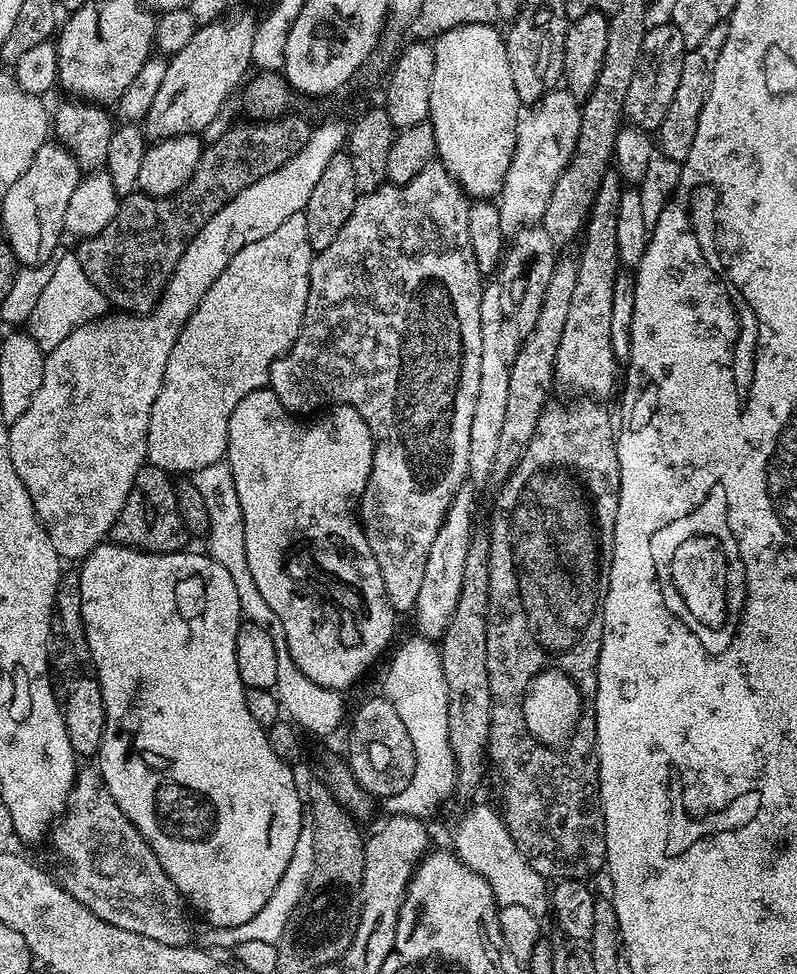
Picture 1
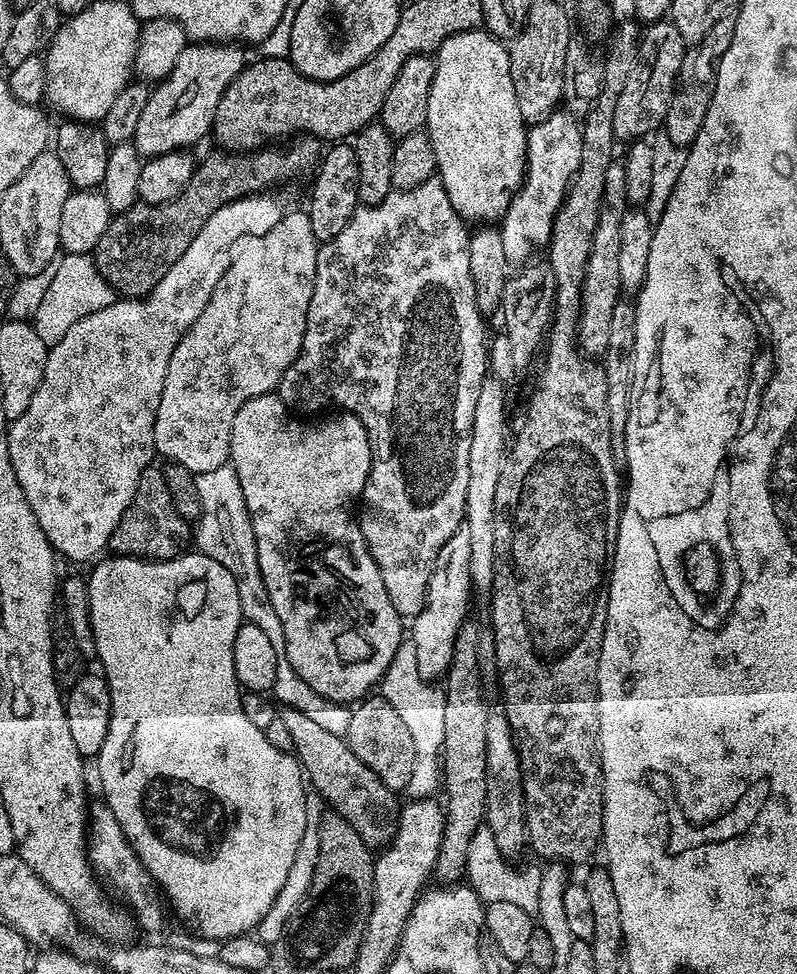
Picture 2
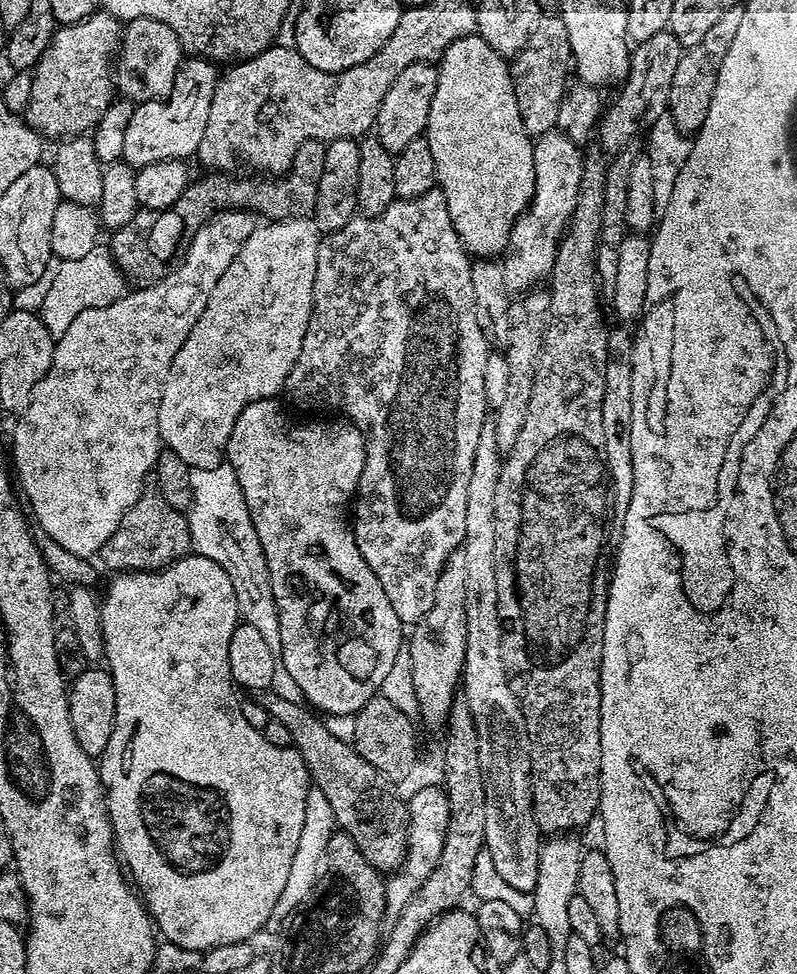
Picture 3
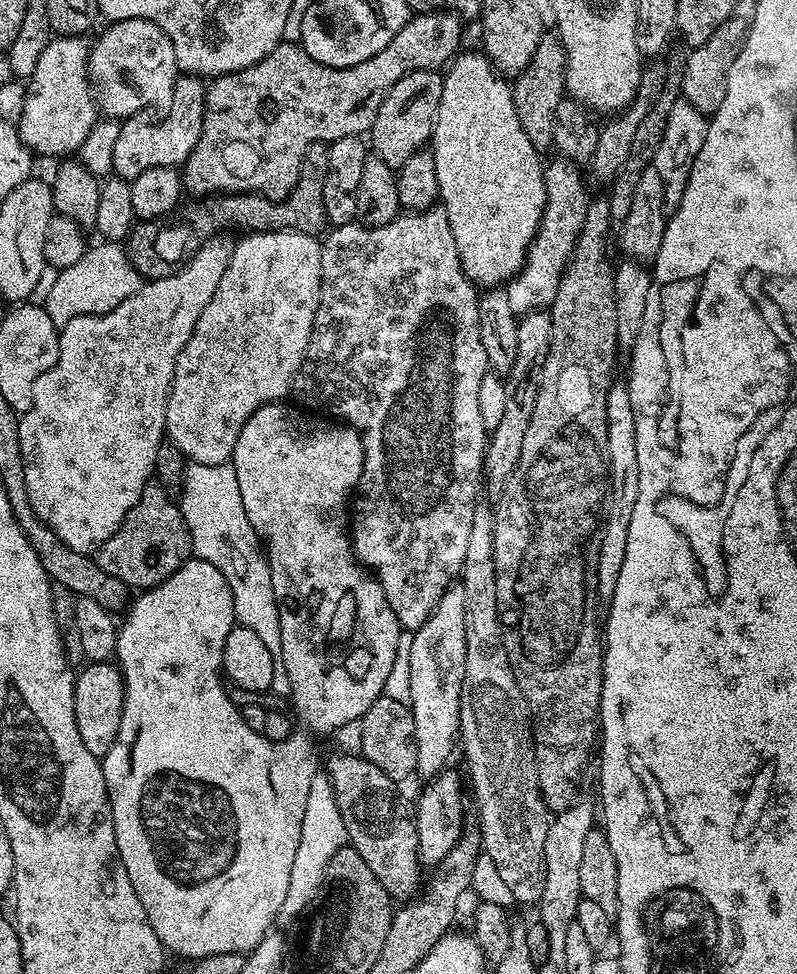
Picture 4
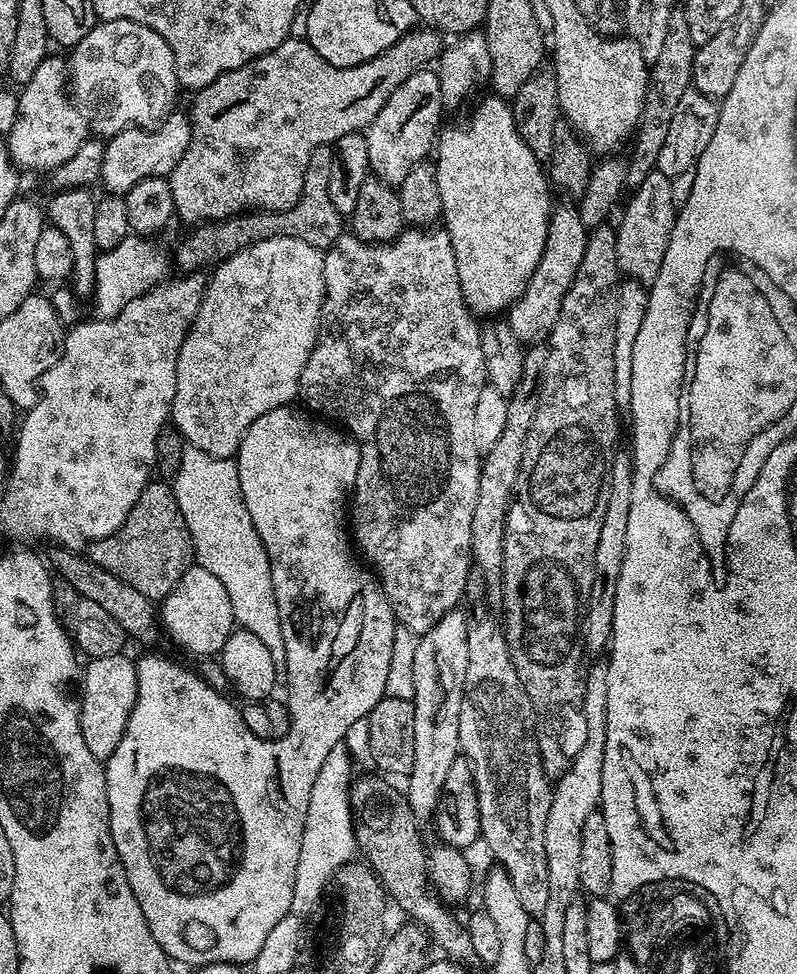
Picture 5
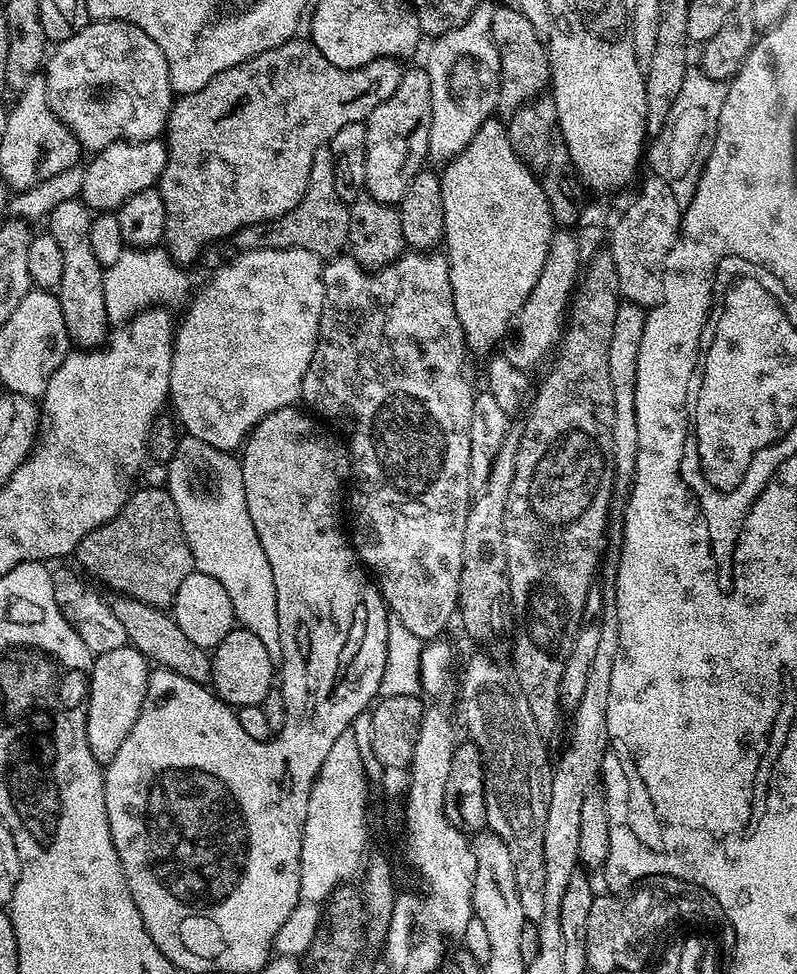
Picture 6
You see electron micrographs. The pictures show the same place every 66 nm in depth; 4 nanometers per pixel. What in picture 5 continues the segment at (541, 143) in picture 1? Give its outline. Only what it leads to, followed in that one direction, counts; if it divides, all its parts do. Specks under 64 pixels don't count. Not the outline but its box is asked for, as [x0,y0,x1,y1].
[506,204,589,346]

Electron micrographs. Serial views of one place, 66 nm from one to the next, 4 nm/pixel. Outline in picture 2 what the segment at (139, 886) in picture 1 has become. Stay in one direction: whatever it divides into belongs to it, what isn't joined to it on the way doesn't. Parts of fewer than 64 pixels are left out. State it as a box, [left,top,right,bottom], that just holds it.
[88,802,166,932]

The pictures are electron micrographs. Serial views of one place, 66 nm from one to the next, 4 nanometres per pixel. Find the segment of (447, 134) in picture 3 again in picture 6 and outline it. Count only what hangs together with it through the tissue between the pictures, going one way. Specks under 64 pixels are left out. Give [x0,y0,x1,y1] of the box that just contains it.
[440,118,554,353]

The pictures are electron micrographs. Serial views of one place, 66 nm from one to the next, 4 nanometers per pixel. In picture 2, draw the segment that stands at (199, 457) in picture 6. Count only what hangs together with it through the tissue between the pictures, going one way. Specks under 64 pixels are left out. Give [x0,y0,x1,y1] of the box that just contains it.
[194,463,338,730]

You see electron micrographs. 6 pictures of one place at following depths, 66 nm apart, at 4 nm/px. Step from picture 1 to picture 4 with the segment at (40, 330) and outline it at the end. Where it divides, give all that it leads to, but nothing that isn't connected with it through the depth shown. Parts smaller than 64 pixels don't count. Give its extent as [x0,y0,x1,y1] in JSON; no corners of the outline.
[42,241,144,327]

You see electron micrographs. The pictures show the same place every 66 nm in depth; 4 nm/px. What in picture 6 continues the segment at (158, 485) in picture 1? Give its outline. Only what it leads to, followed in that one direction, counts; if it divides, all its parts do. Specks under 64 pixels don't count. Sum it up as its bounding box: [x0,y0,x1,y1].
[74,487,194,609]

